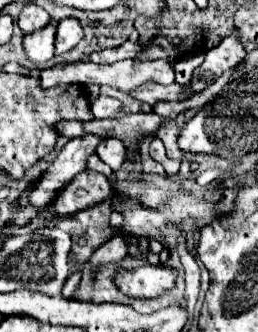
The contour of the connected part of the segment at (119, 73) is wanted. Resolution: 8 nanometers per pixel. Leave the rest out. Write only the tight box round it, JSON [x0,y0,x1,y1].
[42,59,176,93]

